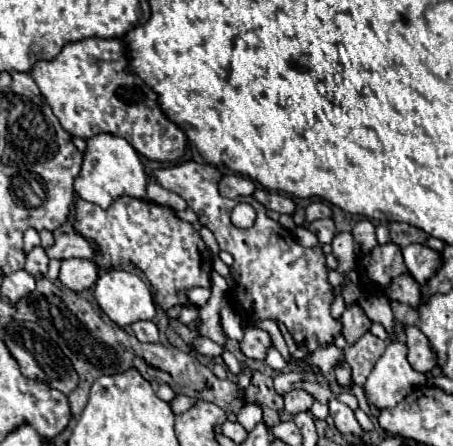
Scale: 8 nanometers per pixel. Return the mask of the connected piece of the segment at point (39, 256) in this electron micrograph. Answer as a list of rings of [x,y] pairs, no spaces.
[[[37,246],[33,248],[29,254],[27,254],[27,264],[25,264],[25,270],[29,274],[47,274],[47,264],[49,264],[49,256],[47,252]]]

